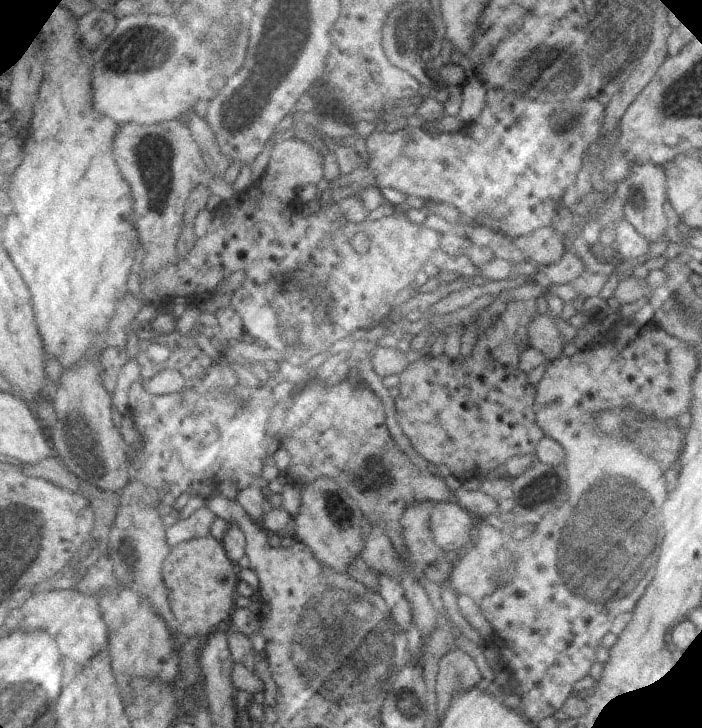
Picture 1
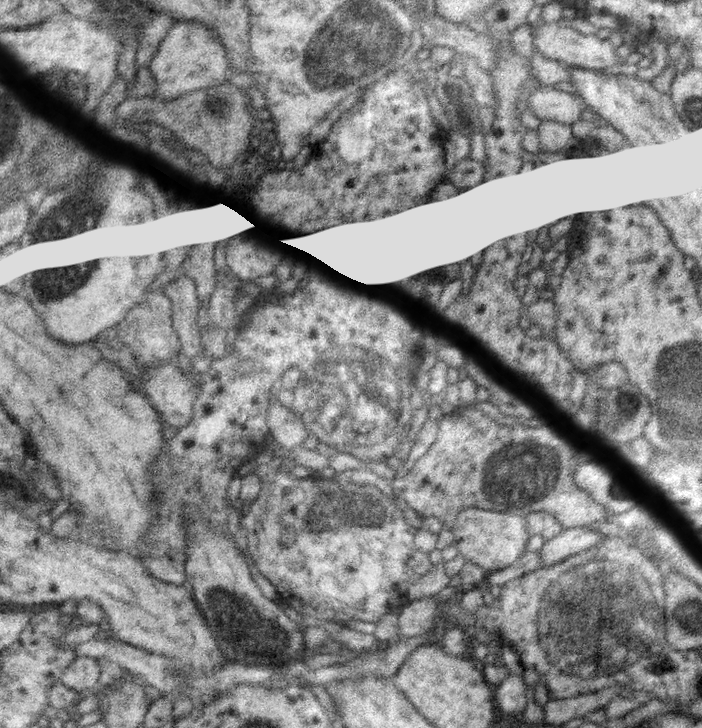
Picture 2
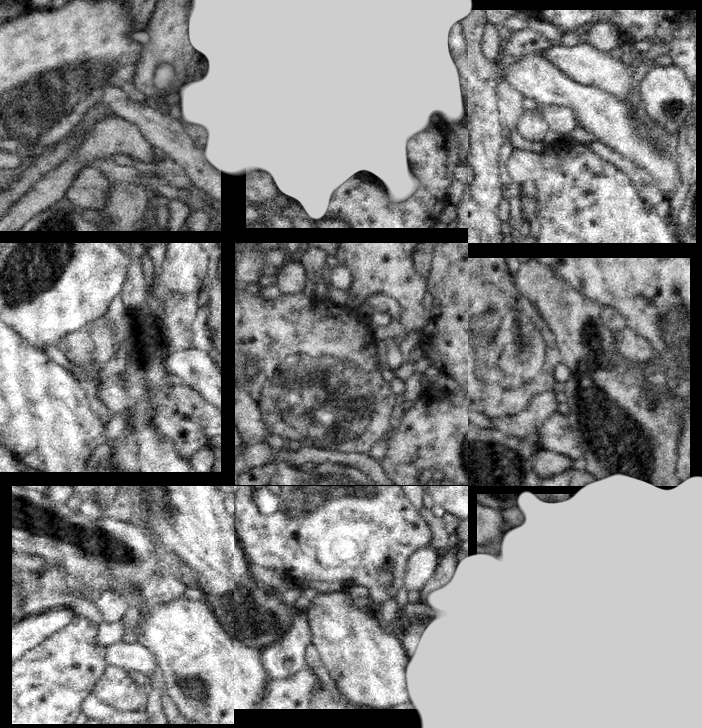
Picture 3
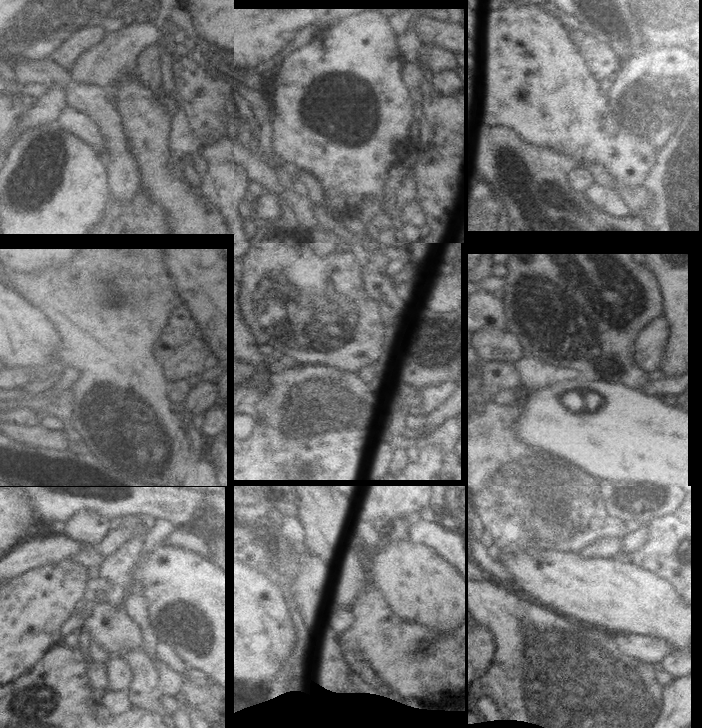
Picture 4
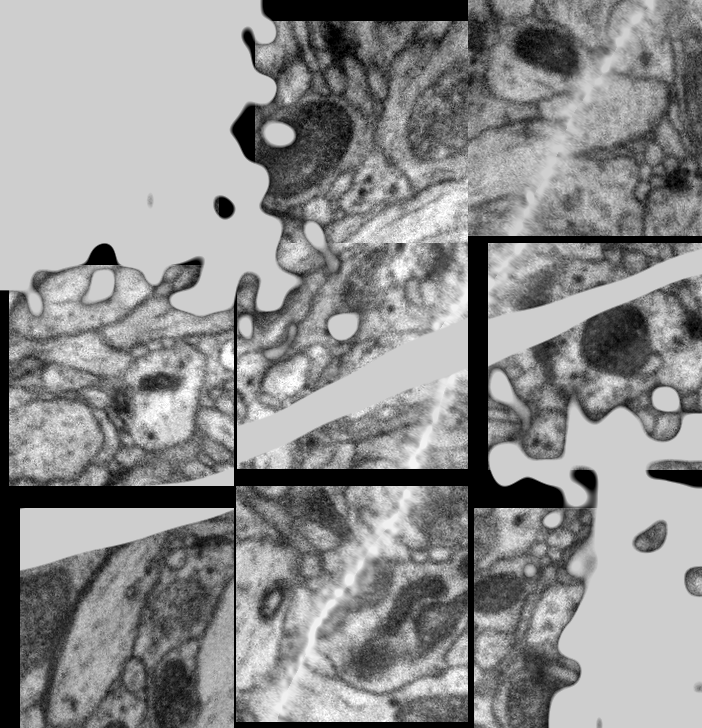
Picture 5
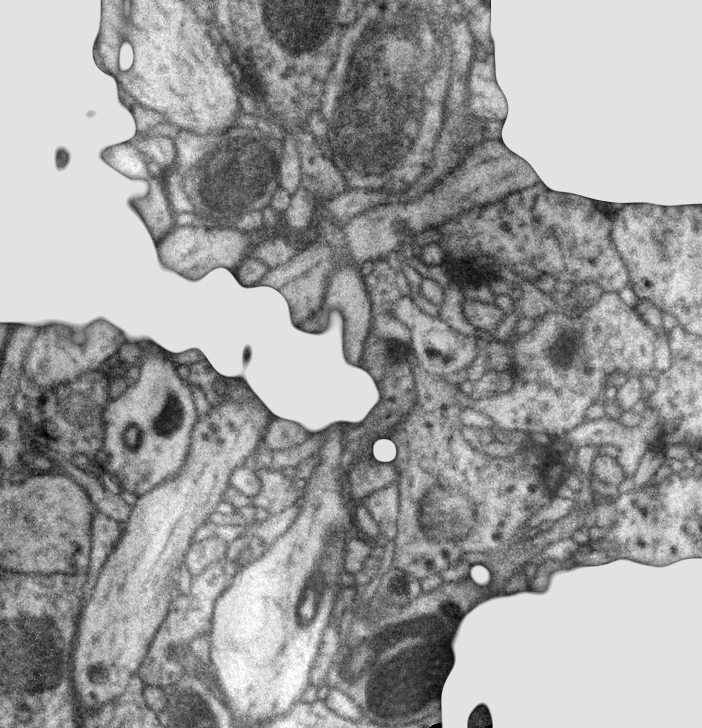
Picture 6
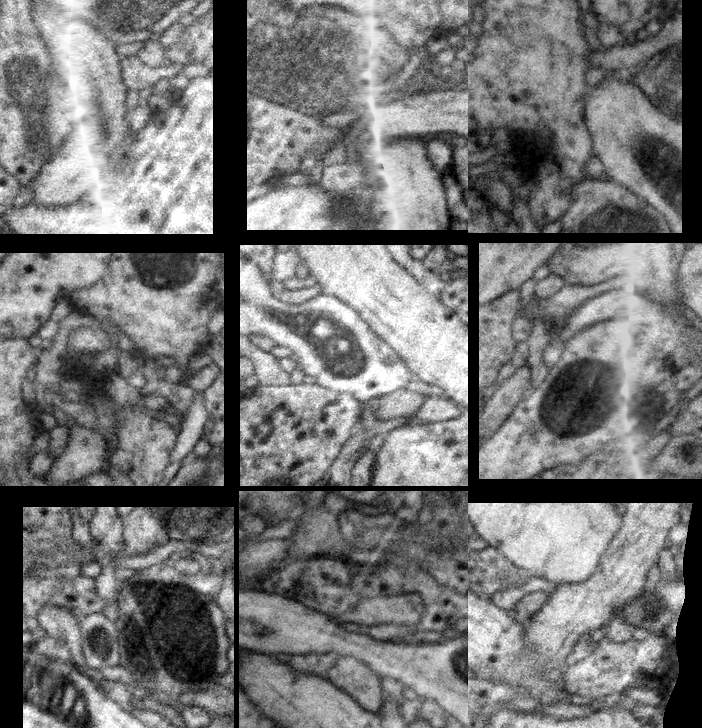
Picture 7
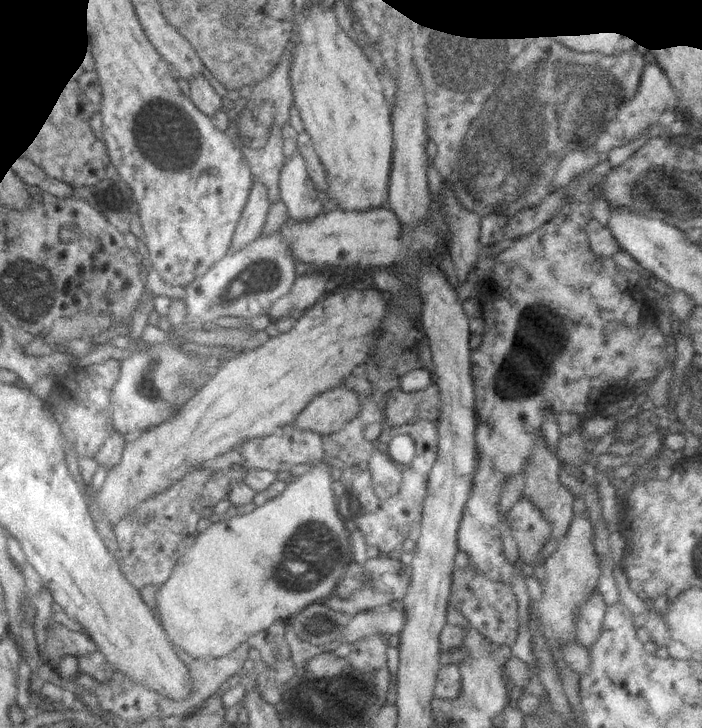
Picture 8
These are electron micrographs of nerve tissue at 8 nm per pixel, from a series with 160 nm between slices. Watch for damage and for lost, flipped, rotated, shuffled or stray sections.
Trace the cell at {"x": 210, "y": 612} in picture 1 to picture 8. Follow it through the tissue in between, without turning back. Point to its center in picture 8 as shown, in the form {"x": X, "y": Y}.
{"x": 0, "y": 444}

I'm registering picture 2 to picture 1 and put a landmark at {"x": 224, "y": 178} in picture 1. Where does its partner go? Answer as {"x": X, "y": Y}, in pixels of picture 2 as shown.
{"x": 210, "y": 321}

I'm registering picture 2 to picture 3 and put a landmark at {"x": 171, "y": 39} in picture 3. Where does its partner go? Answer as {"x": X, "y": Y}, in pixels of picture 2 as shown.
{"x": 208, "y": 37}

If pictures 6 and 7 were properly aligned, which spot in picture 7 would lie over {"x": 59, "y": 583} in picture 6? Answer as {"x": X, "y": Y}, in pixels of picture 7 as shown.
{"x": 469, "y": 717}

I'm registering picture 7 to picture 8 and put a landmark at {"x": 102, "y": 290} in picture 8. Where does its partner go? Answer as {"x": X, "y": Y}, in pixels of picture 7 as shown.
{"x": 267, "y": 426}

